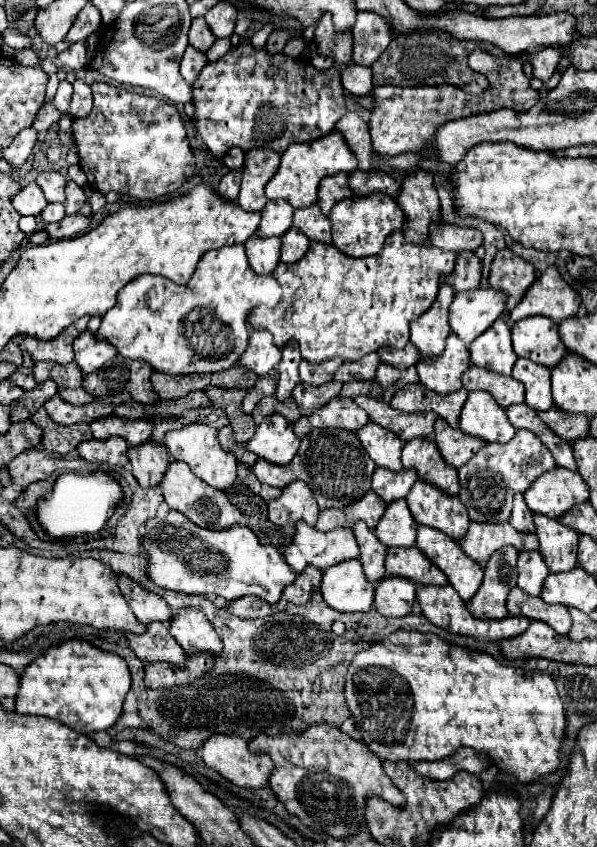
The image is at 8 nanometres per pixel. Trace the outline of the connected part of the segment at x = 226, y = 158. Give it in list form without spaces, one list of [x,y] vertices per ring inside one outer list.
[[[233,147],[227,155],[223,155],[223,165],[227,167],[229,165],[229,169],[241,169],[243,167],[243,157],[245,157],[245,151],[243,149],[239,149],[239,147]]]

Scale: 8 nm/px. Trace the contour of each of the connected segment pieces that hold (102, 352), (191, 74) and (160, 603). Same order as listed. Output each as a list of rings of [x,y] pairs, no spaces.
[[[89,329],[79,333],[79,337],[73,341],[73,351],[75,351],[75,363],[81,367],[83,373],[97,371],[105,361],[117,355],[115,347],[103,343],[103,339],[99,339]]]
[[[191,45],[187,47],[183,59],[181,59],[181,75],[187,83],[193,83],[203,69],[203,63],[207,63],[207,57],[203,51],[195,51]]]
[[[117,575],[117,577],[119,577],[119,589],[121,589],[129,609],[135,613],[135,617],[141,623],[169,621],[171,619],[169,605],[157,593],[143,589],[139,583],[133,583],[125,575]]]

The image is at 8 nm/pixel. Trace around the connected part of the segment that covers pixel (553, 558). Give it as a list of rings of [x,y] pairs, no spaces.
[[[535,513],[535,527],[539,537],[539,553],[543,555],[551,573],[569,571],[577,565],[577,539],[579,533],[563,525],[559,519]]]

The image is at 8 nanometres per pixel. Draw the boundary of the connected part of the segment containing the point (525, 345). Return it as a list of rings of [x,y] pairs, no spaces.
[[[523,319],[523,323],[513,325],[511,333],[517,357],[525,357],[545,367],[555,367],[567,353],[551,319]]]

